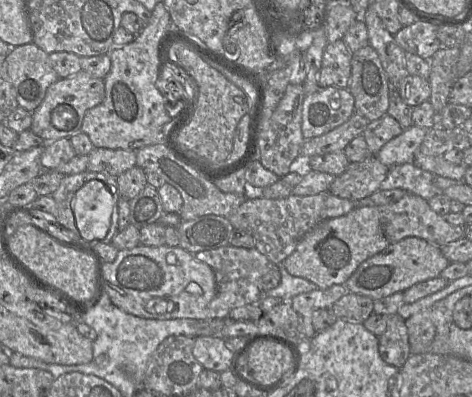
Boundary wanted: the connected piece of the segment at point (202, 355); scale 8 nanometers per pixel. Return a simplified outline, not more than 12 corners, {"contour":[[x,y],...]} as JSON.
{"contour":[[221,336],[196,337],[192,352],[206,370],[229,370],[233,351]]}

